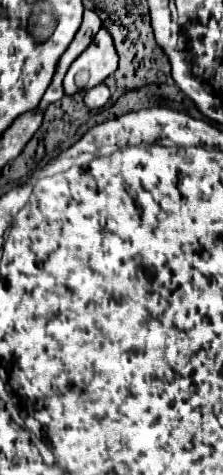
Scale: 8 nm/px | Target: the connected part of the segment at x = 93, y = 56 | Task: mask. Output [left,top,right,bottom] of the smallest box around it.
[63,30,117,94]

